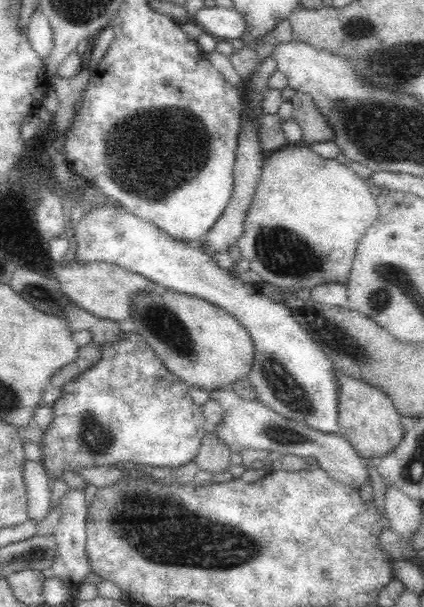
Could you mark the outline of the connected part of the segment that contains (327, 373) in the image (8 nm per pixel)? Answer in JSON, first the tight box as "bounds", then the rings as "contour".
{"bounds":[75,187,339,433],"contour":[[[85,187],[75,190],[75,235],[77,240],[76,258],[79,261],[103,261],[126,268],[145,276],[149,281],[164,286],[165,289],[199,297],[219,306],[233,315],[249,332],[253,341],[253,364],[245,378],[253,386],[255,401],[268,406],[281,417],[306,424],[323,433],[338,432],[339,381],[333,361],[325,351],[301,328],[286,303],[277,303],[261,293],[259,286],[245,284],[233,277],[229,271],[220,268],[215,259],[197,247],[177,241],[159,232],[151,223],[128,213],[113,198],[107,198],[98,188]]]}

